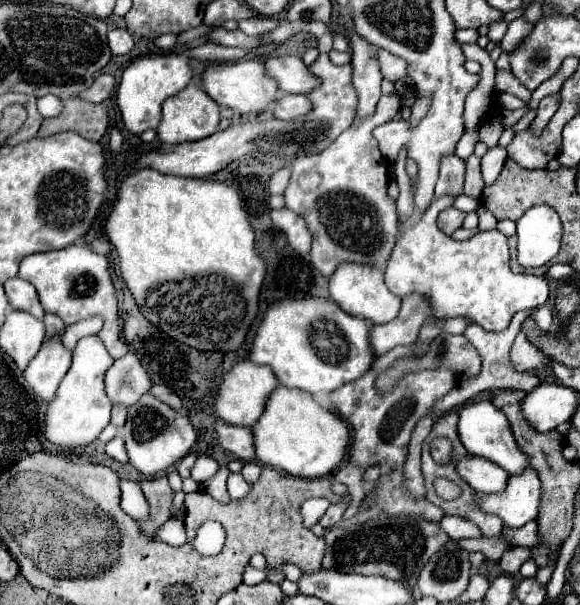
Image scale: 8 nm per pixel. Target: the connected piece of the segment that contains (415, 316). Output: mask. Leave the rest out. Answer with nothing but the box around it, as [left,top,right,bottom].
[370,295,430,355]

